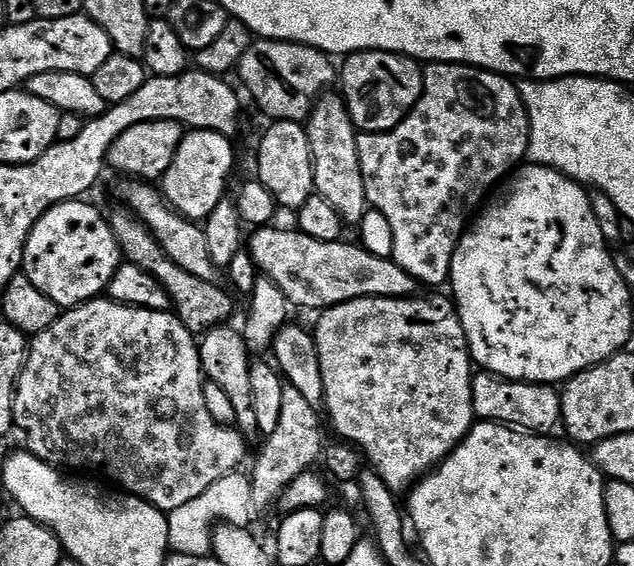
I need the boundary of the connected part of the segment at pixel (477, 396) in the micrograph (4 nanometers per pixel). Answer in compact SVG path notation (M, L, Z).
M478 372L472 384L472 404L475 419L483 422L500 422L515 430L532 434L549 435L559 429L562 420L562 396L554 386L539 382L513 382L495 374Z

